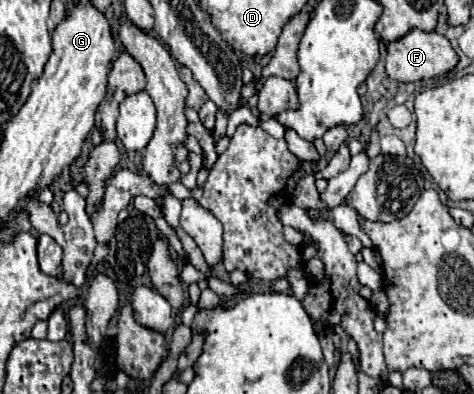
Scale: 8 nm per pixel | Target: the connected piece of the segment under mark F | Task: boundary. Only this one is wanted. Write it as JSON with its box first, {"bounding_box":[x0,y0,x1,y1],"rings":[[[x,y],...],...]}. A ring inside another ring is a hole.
{"bounding_box":[386,28,458,82],"rings":[[[418,28],[410,30],[406,36],[390,42],[386,46],[388,54],[386,54],[386,72],[392,80],[396,82],[418,82],[418,80],[426,80],[426,78],[434,78],[440,74],[446,74],[448,70],[452,70],[458,62],[456,52],[452,50],[450,42],[436,34],[436,32],[422,32]]]}

